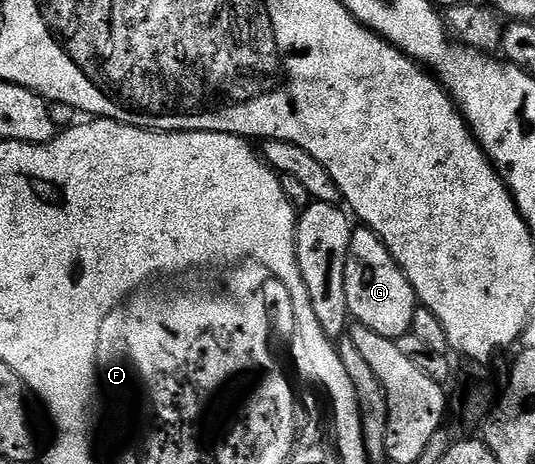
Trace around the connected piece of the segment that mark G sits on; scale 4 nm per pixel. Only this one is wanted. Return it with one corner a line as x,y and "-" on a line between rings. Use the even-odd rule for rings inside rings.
363,227
353,228
350,239
350,251
346,259
346,303
351,320
355,324
370,327
370,331
378,331
380,337
399,339
412,331
412,320
418,308
414,287
406,279
379,235

